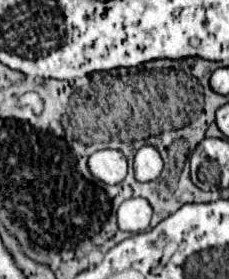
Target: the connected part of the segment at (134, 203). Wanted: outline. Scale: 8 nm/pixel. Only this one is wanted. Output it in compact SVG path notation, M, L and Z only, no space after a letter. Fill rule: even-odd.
M130 198L118 208L118 228L124 232L142 232L152 218L152 206L144 198Z

